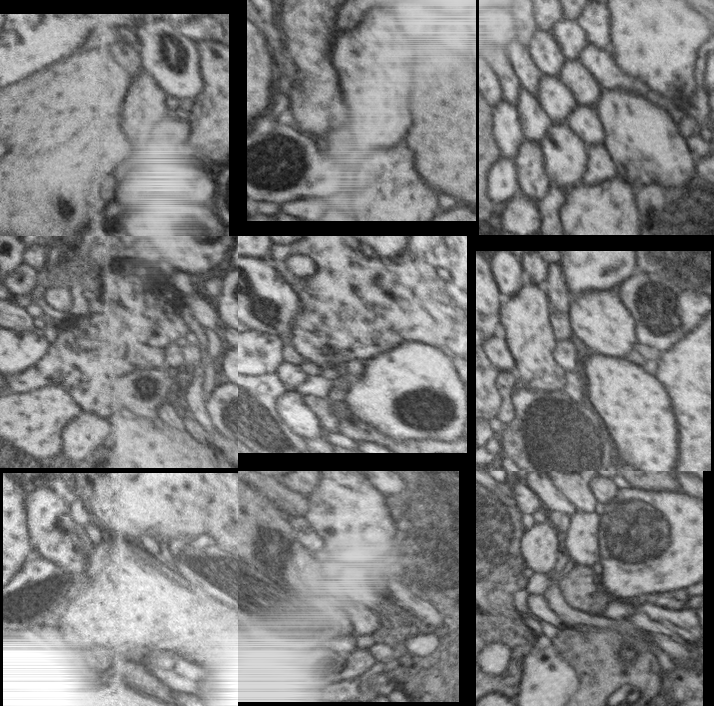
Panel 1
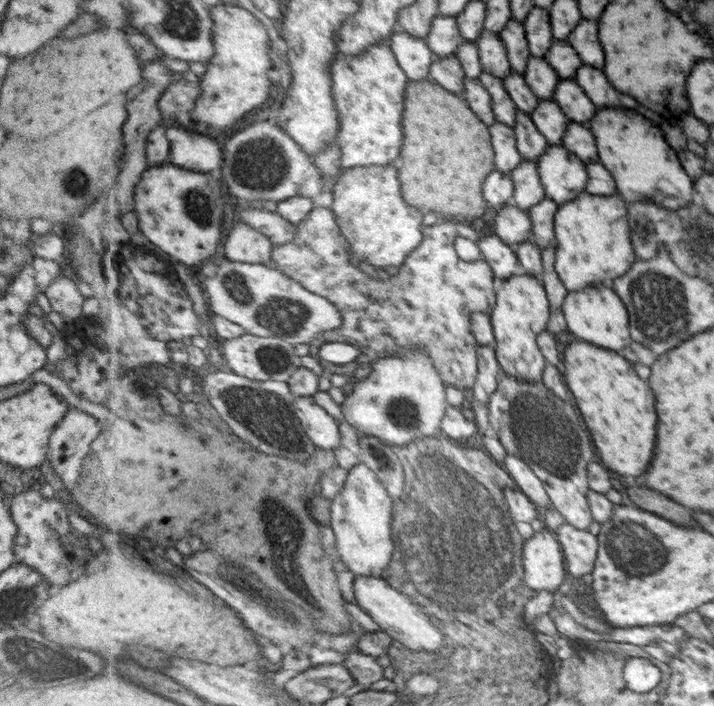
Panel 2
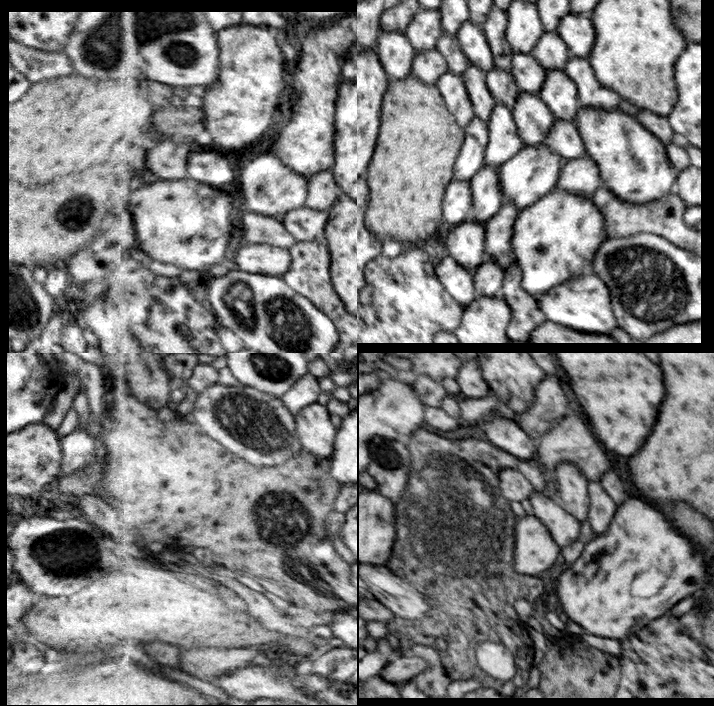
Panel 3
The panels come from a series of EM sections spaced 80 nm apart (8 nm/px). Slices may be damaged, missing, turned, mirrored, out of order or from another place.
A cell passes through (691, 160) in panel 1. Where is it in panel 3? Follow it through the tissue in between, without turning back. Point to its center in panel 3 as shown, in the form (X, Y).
(634, 162)

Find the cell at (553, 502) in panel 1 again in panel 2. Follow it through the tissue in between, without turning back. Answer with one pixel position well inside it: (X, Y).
(529, 482)

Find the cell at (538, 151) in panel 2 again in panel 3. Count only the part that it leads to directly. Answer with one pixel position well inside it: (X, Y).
(505, 144)

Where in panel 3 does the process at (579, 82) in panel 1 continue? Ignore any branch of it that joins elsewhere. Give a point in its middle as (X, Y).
(561, 93)

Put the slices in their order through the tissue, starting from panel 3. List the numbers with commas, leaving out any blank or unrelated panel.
3, 2, 1

